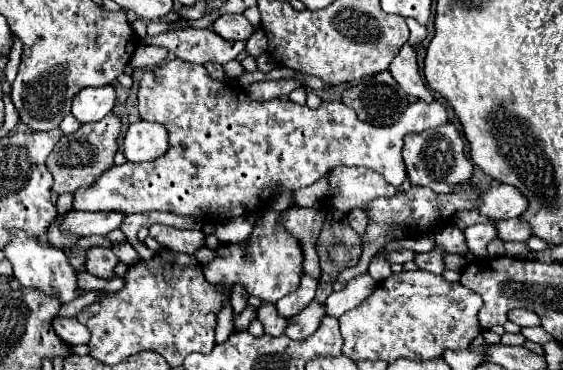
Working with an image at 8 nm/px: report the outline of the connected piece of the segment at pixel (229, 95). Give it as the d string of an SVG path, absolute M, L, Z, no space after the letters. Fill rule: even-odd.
M170 60L162 66L146 70L140 78L138 88L138 110L140 118L148 122L160 122L170 134L170 148L166 154L152 162L126 162L104 172L100 180L88 188L74 192L72 210L74 212L172 212L180 216L194 216L204 222L224 222L246 212L254 212L266 202L272 188L298 190L310 186L316 178L324 176L336 166L366 166L382 174L392 186L400 186L406 180L406 170L402 162L402 144L408 132L422 132L436 128L448 120L448 110L442 102L412 102L394 126L368 126L358 120L356 114L342 102L322 102L318 110L300 106L292 100L270 100L254 102L236 84L224 84L212 80L202 64L192 64L186 60Z

